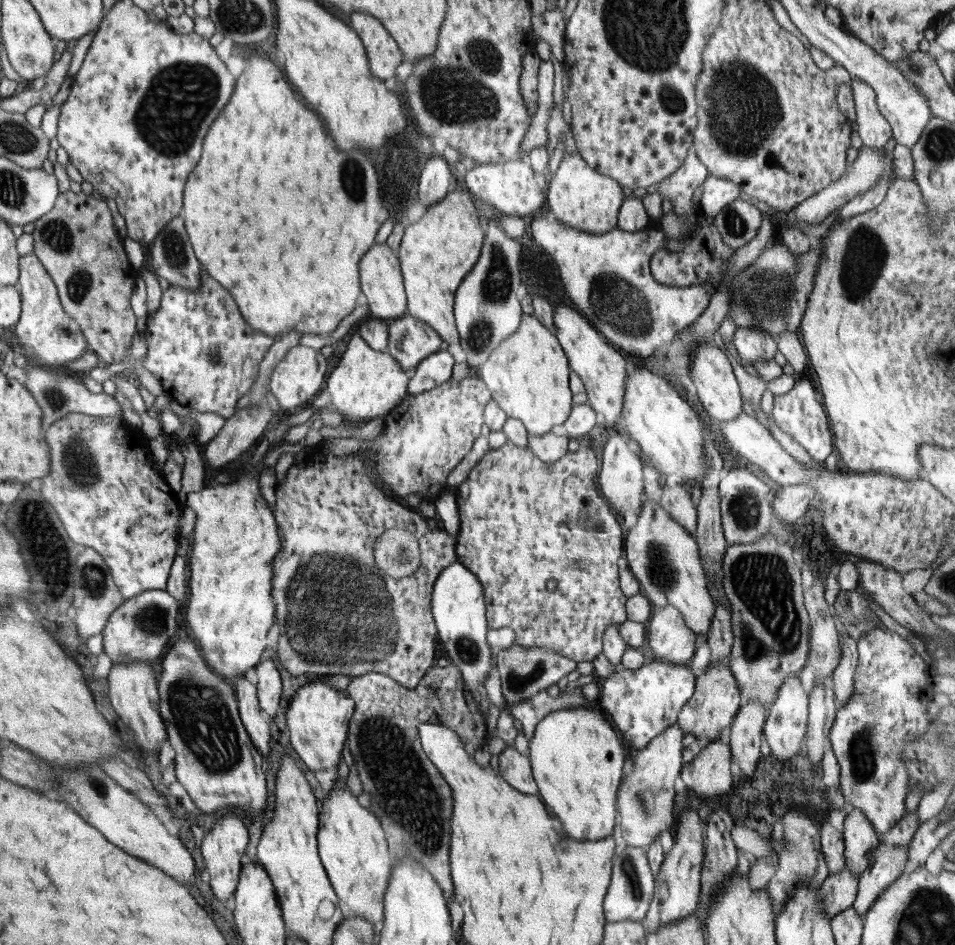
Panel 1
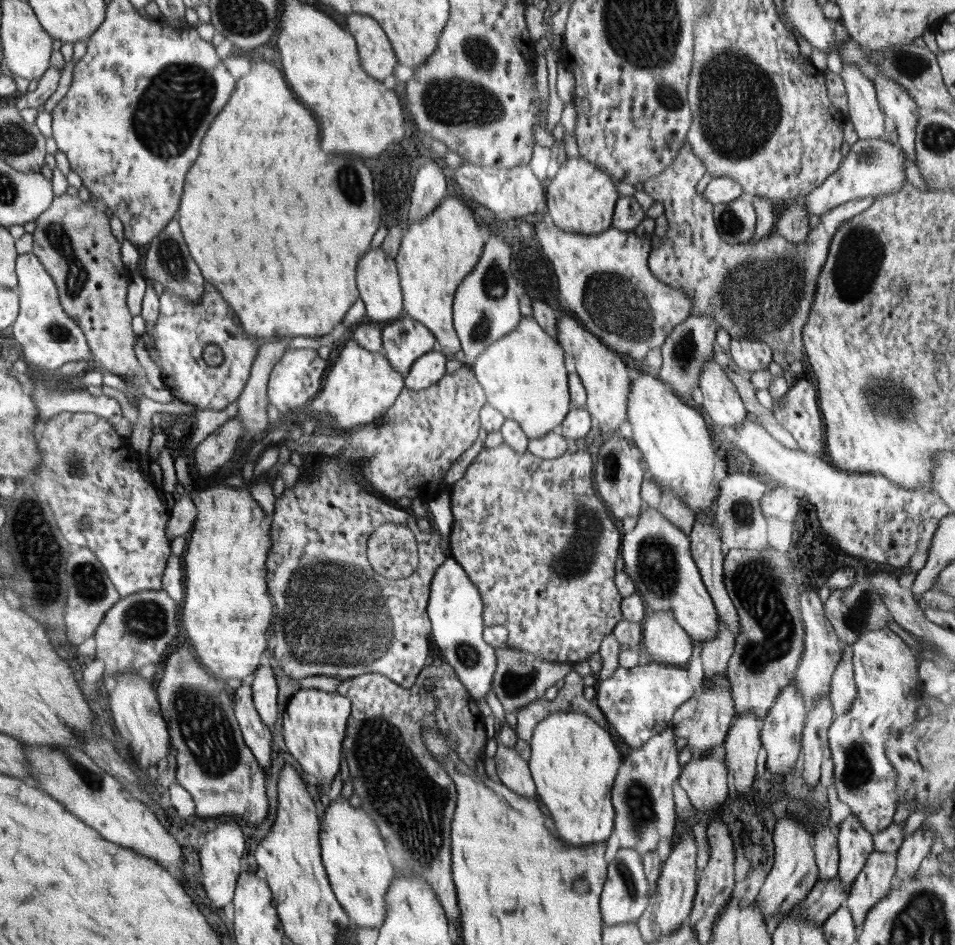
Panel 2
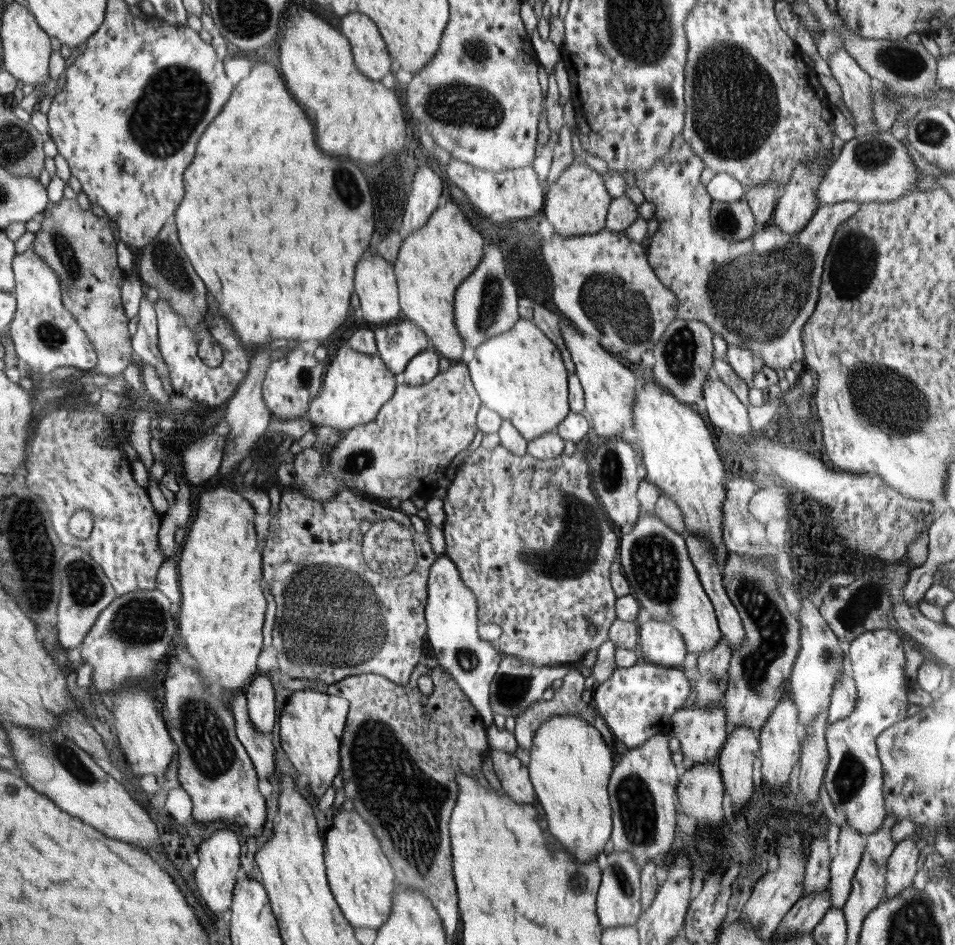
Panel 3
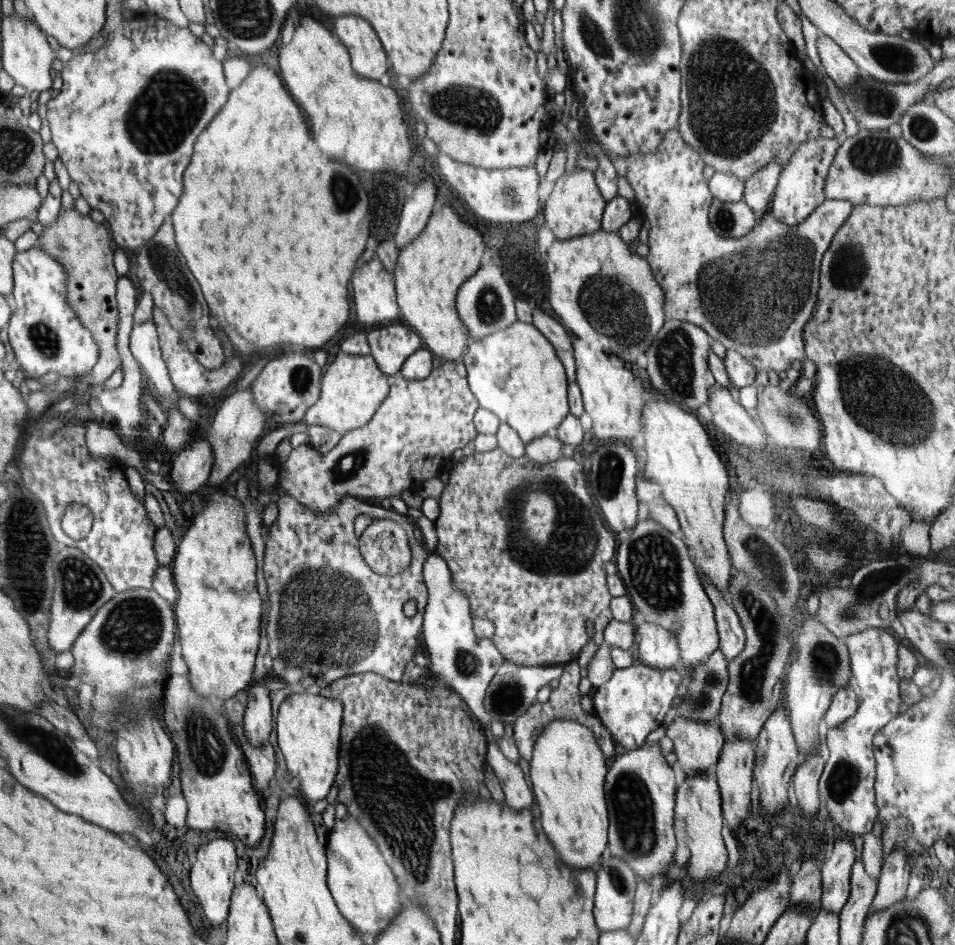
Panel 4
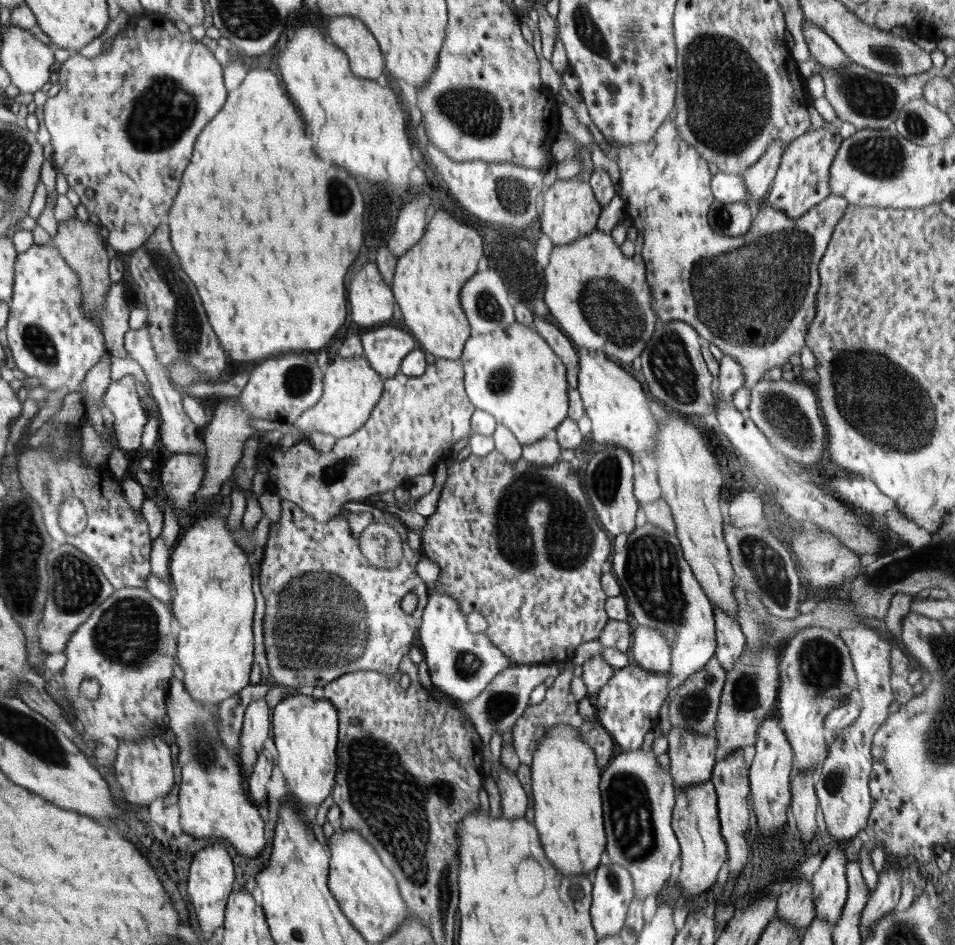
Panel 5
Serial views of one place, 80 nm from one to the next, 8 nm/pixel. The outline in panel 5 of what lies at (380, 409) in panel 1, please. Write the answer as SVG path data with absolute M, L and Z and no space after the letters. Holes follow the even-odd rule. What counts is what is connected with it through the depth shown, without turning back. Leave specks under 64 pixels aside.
M336 355L323 374L323 393L320 400L305 410L293 426L305 435L310 430L331 434L337 440L356 432L370 418L384 392L384 379L374 370L368 359L362 357L341 357Z

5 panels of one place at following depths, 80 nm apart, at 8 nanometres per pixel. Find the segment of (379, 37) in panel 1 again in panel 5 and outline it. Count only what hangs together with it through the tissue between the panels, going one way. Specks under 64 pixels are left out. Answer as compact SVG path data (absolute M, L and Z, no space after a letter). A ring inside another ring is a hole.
M334 18L328 24L328 38L346 54L352 72L360 78L375 80L382 76L385 58L370 30L354 18Z

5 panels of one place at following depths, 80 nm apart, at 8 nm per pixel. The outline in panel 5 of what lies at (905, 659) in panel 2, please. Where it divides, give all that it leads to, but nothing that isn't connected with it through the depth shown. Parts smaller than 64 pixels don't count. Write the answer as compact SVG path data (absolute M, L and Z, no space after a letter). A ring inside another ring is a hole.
M864 626L843 628L839 636L849 649L859 684L857 689L861 694L862 708L859 715L844 727L837 737L830 732L825 733L828 745L827 757L823 760L815 779L815 792L831 838L837 844L846 844L850 838L863 835L864 829L869 824L870 811L873 807L871 791L868 788L873 765L871 746L873 734L889 717L888 708L894 702L890 682L892 674L890 651L893 647L890 640L874 628Z

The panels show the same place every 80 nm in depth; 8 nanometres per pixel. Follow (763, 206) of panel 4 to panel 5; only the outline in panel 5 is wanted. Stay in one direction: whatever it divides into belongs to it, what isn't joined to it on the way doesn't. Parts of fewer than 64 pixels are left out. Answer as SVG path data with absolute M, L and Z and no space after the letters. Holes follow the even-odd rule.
M775 138L769 144L762 158L741 175L754 208L758 208L765 203L771 184L774 182L776 171L780 167L780 159L782 159L784 151L783 144Z

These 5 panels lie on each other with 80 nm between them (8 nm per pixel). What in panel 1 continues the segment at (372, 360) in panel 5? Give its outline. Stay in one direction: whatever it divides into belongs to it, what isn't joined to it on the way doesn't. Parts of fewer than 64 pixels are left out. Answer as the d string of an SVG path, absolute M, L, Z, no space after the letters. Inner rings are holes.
M405 314L389 323L388 348L406 371L416 368L427 356L442 350L442 337L429 324Z

